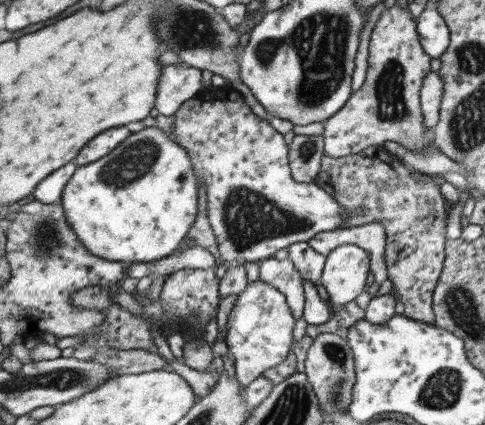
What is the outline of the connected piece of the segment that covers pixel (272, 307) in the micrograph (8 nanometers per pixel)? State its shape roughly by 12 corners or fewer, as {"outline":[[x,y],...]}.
{"outline":[[260,279],[236,298],[226,344],[241,386],[293,352],[286,296]]}

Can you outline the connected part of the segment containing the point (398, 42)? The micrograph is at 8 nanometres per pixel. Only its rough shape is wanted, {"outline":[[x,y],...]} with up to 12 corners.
{"outline":[[408,7],[372,30],[360,91],[324,121],[326,156],[433,144],[430,72]]}

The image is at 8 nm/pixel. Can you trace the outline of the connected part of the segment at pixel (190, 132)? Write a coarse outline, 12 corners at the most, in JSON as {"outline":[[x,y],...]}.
{"outline":[[232,86],[173,114],[222,262],[340,229]]}

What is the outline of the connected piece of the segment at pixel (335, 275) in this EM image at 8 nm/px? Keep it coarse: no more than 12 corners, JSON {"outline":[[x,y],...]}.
{"outline":[[356,244],[326,255],[322,285],[334,310],[366,289],[372,257]]}

